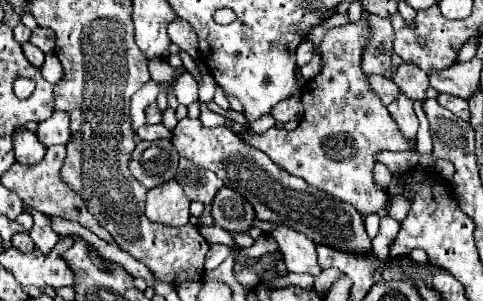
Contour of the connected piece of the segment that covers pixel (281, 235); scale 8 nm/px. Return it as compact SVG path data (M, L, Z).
M278 225L272 231L272 235L280 245L280 253L288 271L310 273L312 277L316 277L322 271L316 261L316 243L304 233L296 233L286 225Z

